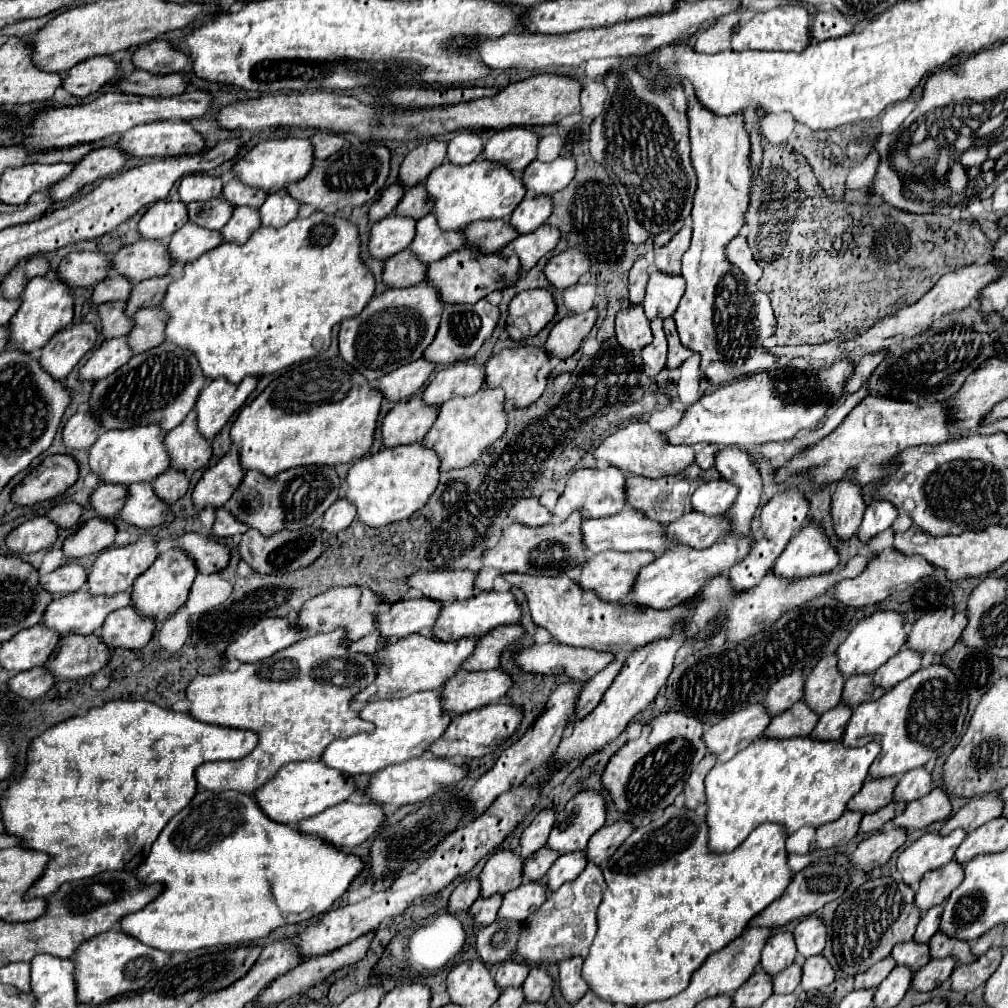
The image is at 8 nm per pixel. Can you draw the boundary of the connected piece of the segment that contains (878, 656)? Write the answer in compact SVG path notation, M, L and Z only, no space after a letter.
M878 611L866 619L862 619L852 633L846 637L846 641L838 647L838 669L842 675L872 675L880 665L884 665L894 653L900 651L900 647L906 641L904 623L900 613L896 611Z

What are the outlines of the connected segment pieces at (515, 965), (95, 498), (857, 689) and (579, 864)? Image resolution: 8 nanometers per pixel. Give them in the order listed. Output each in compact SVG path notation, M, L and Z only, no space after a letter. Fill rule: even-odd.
M506 961L504 965L498 967L496 971L496 985L506 991L510 987L522 987L524 979L528 977L530 967L526 963L518 963L518 961Z
M102 483L88 499L90 507L98 513L102 519L114 519L120 511L120 503L124 501L124 485L106 485Z
M872 677L864 679L848 679L842 691L842 703L848 707L856 707L864 701L878 699L882 695L882 689L872 687Z
M576 851L576 853L568 853L568 855L560 855L554 865L548 869L546 873L546 887L548 891L556 891L560 885L574 881L586 867L586 853L584 851Z

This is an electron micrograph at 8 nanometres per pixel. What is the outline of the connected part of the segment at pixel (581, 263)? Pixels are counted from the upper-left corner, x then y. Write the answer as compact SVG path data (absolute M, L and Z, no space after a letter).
M568 249L556 257L552 257L546 267L544 267L544 275L548 279L548 283L556 289L566 289L578 283L580 275L588 273L588 257L582 251L576 249Z

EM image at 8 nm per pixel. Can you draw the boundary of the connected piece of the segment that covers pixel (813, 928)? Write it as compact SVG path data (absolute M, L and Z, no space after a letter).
M818 915L806 917L798 923L798 927L794 929L794 941L796 941L796 949L802 957L814 957L820 955L826 943L826 927L820 921Z

